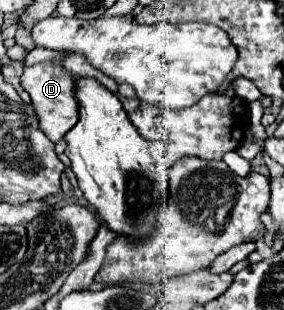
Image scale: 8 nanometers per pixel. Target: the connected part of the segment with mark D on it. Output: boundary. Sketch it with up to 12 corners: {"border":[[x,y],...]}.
{"border":[[59,61],[25,67],[23,89],[57,143],[79,121],[75,75]]}

